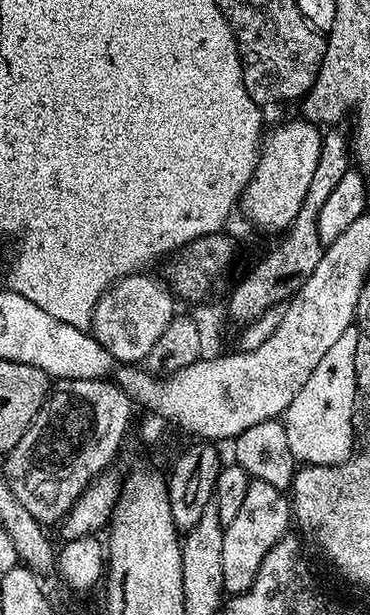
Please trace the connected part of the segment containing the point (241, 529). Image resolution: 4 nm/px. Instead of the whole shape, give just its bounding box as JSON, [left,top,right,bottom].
[221,480,292,594]

